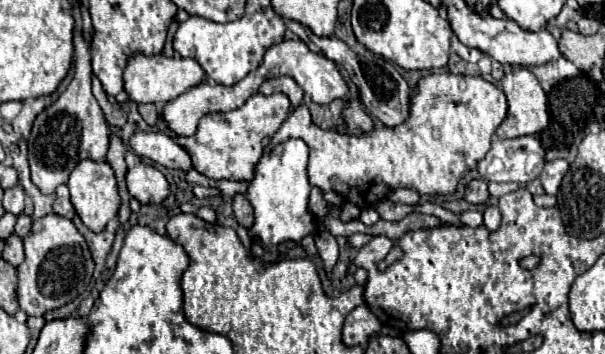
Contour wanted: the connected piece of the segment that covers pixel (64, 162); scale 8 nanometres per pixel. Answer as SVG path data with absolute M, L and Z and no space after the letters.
M76 30L74 34L74 50L76 50L76 74L72 82L68 84L66 92L40 116L34 120L32 134L28 138L28 160L30 160L30 176L36 188L44 194L54 194L60 184L68 182L70 172L76 168L78 162L84 158L90 160L102 160L108 152L108 124L104 118L102 108L98 106L90 76L90 46L82 38L82 30Z

